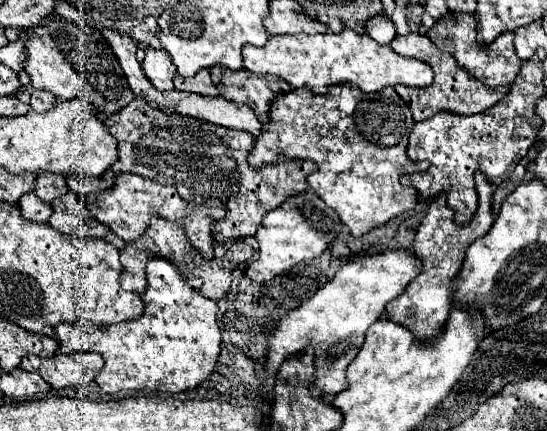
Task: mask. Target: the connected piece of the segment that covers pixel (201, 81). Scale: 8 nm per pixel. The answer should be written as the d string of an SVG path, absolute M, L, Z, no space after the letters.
M199 69L193 77L181 77L181 75L177 75L173 79L173 83L175 83L175 89L181 89L181 91L201 93L201 95L207 95L207 97L217 97L219 95L217 87L211 81L209 69Z

